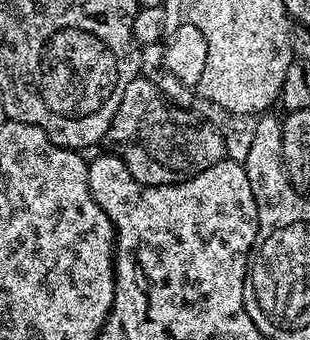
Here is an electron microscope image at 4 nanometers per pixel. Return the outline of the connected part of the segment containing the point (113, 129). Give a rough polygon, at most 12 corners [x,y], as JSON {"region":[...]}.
{"region":[[147,77],[128,83],[104,138],[145,185],[175,185],[226,157],[197,112]]}

